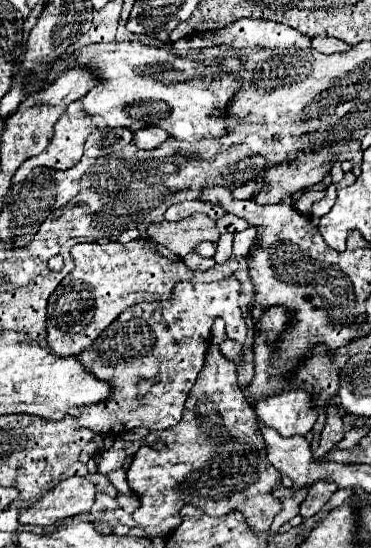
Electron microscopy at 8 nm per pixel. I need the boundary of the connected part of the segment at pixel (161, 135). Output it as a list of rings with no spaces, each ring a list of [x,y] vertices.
[[[144,127],[144,129],[138,129],[134,133],[134,143],[138,149],[154,149],[166,137],[168,137],[166,131],[162,131],[160,127]]]

